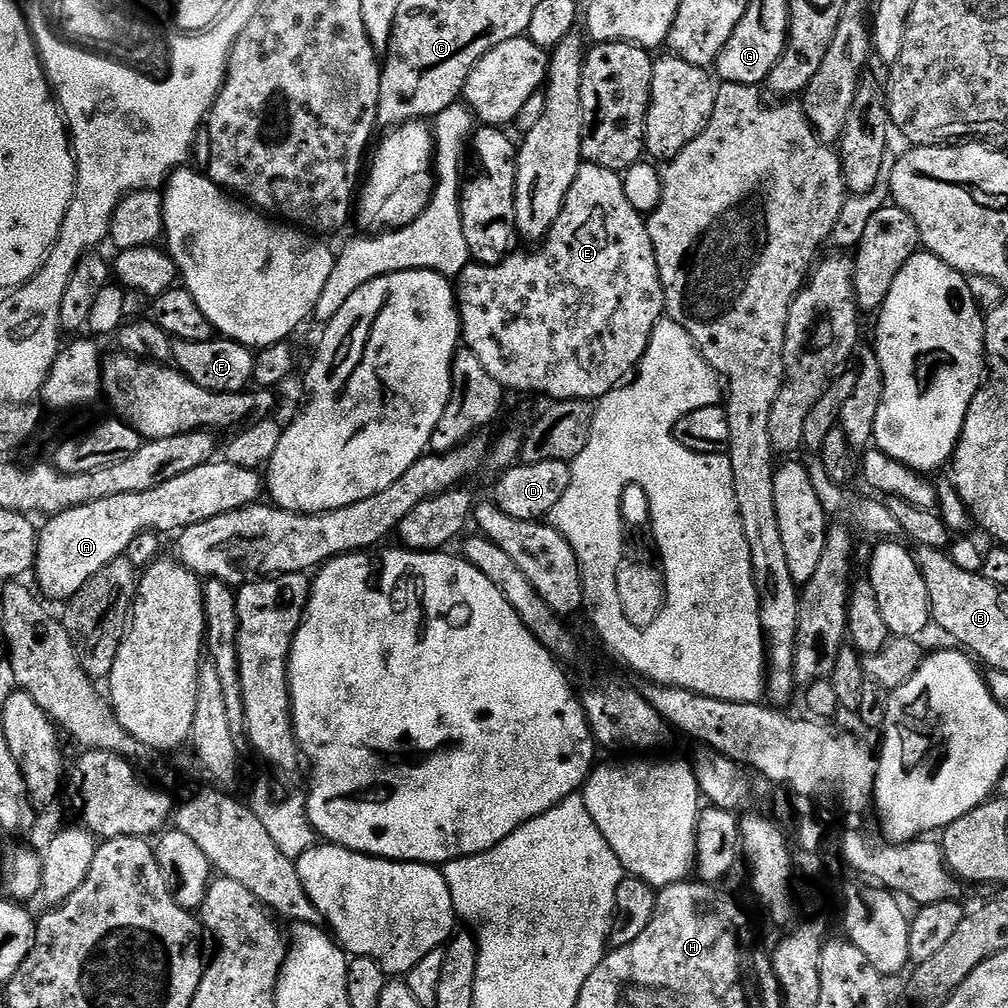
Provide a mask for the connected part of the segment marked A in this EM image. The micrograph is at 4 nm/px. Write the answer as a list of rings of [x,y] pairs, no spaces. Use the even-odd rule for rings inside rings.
[[[223,458],[213,459],[207,464],[202,466],[194,466],[194,470],[186,470],[186,474],[178,474],[178,478],[170,478],[166,482],[162,482],[154,490],[142,490],[141,492],[114,494],[110,498],[98,498],[97,500],[91,500],[86,502],[84,506],[74,506],[73,508],[67,508],[65,512],[57,512],[49,515],[48,520],[39,529],[37,538],[37,554],[36,563],[34,567],[34,575],[36,574],[35,587],[39,589],[41,593],[45,592],[52,600],[64,600],[63,602],[71,601],[74,594],[78,594],[78,590],[82,590],[82,586],[86,586],[86,582],[90,582],[90,578],[94,578],[94,574],[98,574],[98,570],[102,570],[110,561],[121,559],[125,555],[124,552],[132,543],[136,540],[136,535],[139,532],[173,532],[173,534],[179,533],[181,530],[194,526],[195,524],[201,524],[206,522],[210,518],[214,518],[218,514],[226,514],[227,512],[233,512],[239,508],[246,508],[249,504],[257,503],[262,496],[262,476],[257,469],[247,468],[246,466],[234,466],[230,461]]]

